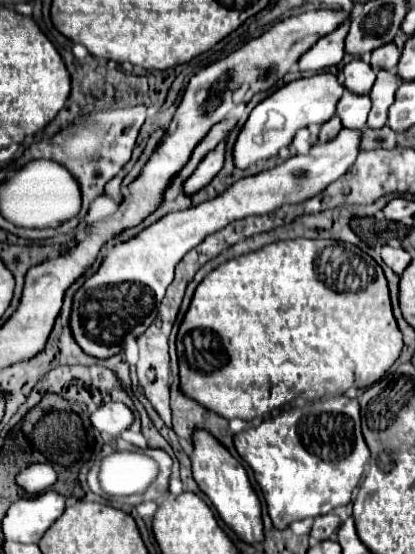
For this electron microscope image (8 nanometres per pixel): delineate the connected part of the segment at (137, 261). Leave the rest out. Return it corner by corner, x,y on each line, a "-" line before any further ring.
342,129
336,139
312,145
308,155
294,155
274,169
244,177
218,197
184,211
168,213
140,231
136,237
114,245
104,255
98,271
90,275
72,297
70,331
74,341
86,355
96,359
118,355
124,347
124,339
130,333
134,337
140,337
156,319
158,305
164,299
166,287
174,279
176,263
190,249
194,249
194,245
198,245
216,229
226,227
226,223
230,221
248,215
266,215
282,205
300,203
308,197
314,197
352,167
360,153
360,141
360,129

